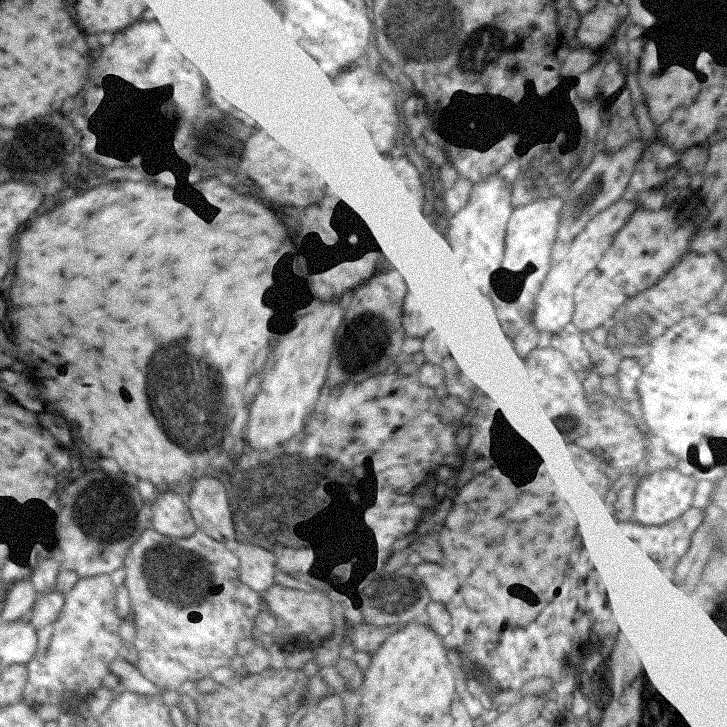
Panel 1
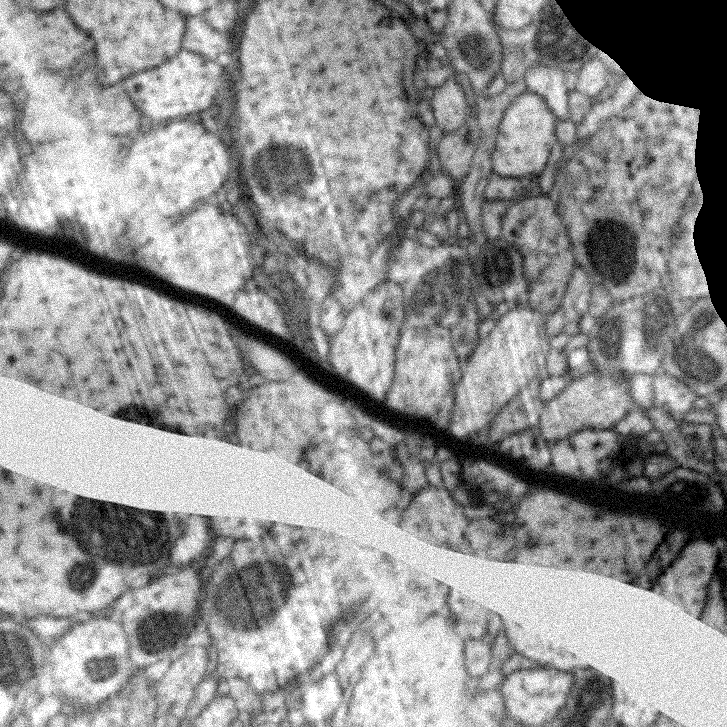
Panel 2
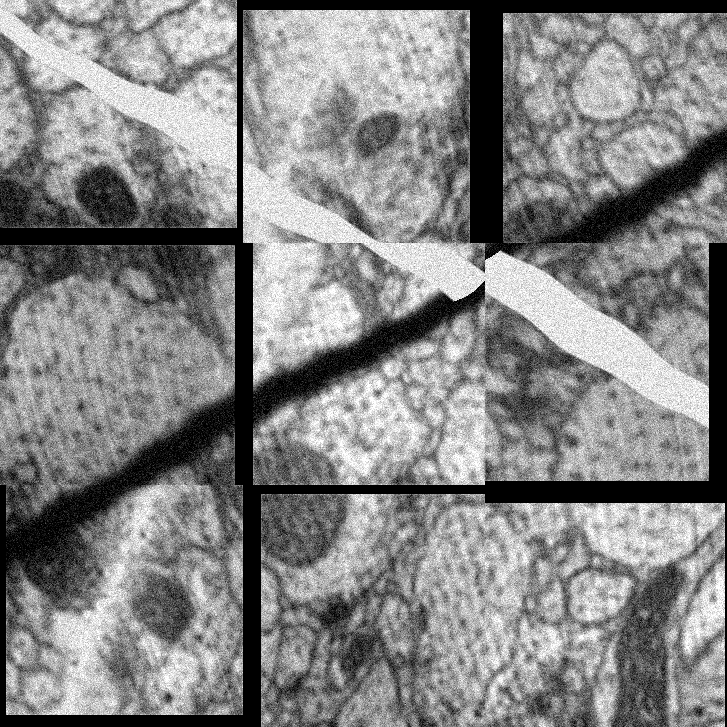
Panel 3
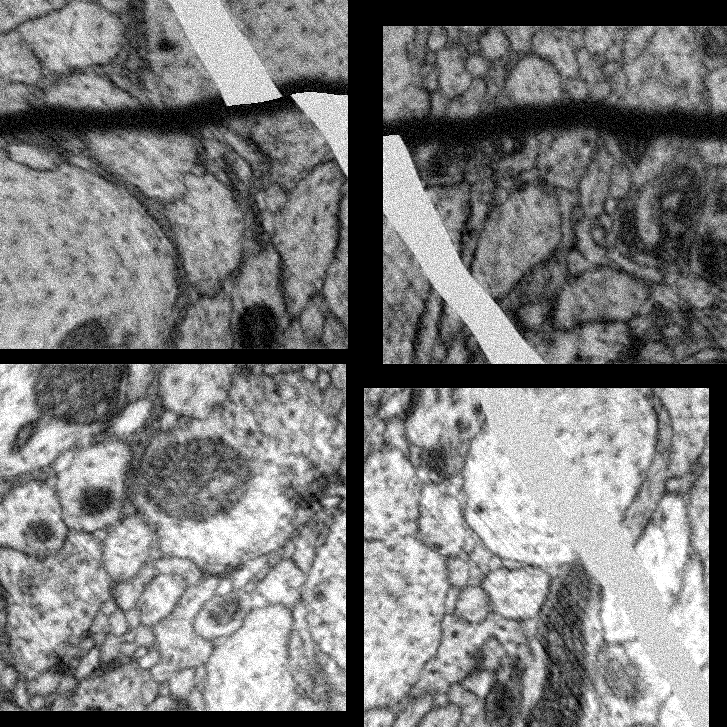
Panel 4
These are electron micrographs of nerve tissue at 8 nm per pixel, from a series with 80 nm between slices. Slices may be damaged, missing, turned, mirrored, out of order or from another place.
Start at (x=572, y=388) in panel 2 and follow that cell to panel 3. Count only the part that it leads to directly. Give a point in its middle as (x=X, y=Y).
(x=646, y=244)

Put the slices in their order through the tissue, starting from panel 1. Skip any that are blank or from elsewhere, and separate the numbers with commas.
1, 3, 4, 2

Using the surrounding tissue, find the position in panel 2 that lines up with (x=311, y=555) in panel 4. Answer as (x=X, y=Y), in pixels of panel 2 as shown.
(x=351, y=680)

